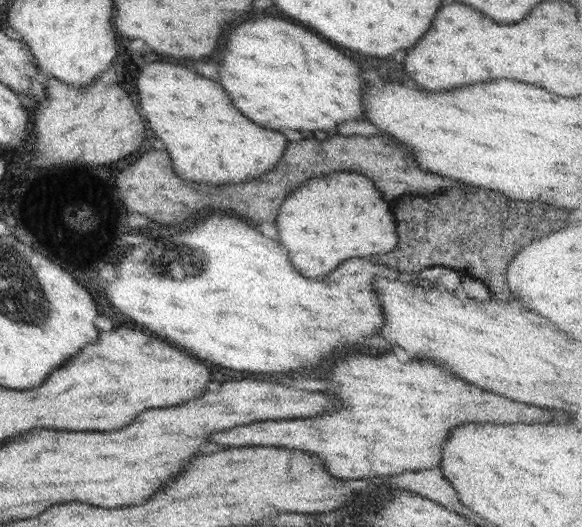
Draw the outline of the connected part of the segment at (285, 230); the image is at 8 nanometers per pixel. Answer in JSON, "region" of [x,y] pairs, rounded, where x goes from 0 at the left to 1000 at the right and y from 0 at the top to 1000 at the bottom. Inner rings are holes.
{"region":[[[582,324],[552,340],[527,343],[493,381],[486,381],[473,427],[483,450],[479,457],[493,472],[510,518],[517,518],[521,526],[534,526],[534,529],[569,518],[593,491],[668,480],[686,461],[682,438],[679,438],[679,412],[668,389],[655,378],[655,366],[648,362],[648,355],[627,332],[617,332],[617,328]]]}

